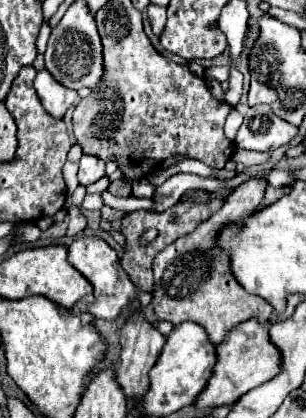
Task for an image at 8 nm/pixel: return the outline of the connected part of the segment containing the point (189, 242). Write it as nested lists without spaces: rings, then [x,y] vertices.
[[[250,179],[234,189],[234,193],[224,201],[222,209],[212,217],[202,221],[196,231],[182,235],[174,243],[160,251],[154,259],[154,299],[152,309],[160,321],[170,321],[180,325],[182,321],[194,321],[202,325],[214,345],[222,343],[226,333],[238,323],[256,317],[260,323],[268,323],[272,315],[272,305],[264,303],[258,295],[252,295],[236,283],[232,269],[228,269],[228,255],[216,247],[216,231],[224,227],[224,223],[240,223],[244,215],[252,213],[258,203],[264,199],[264,179]]]

